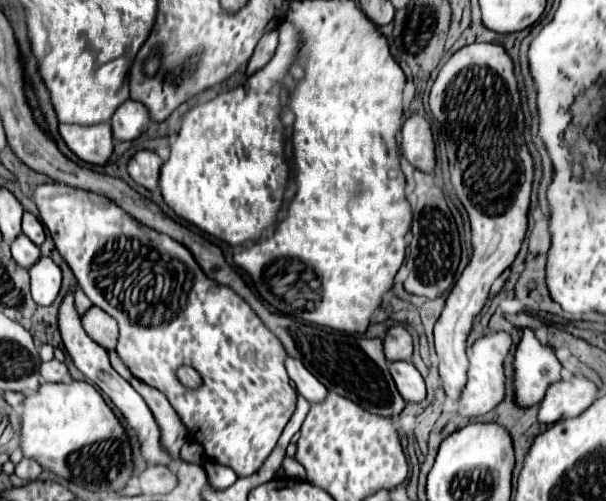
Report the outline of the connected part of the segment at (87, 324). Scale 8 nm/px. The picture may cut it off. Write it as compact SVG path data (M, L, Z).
M92 307L84 319L82 319L84 331L104 349L116 349L118 343L118 323L108 313L100 311L98 307Z

